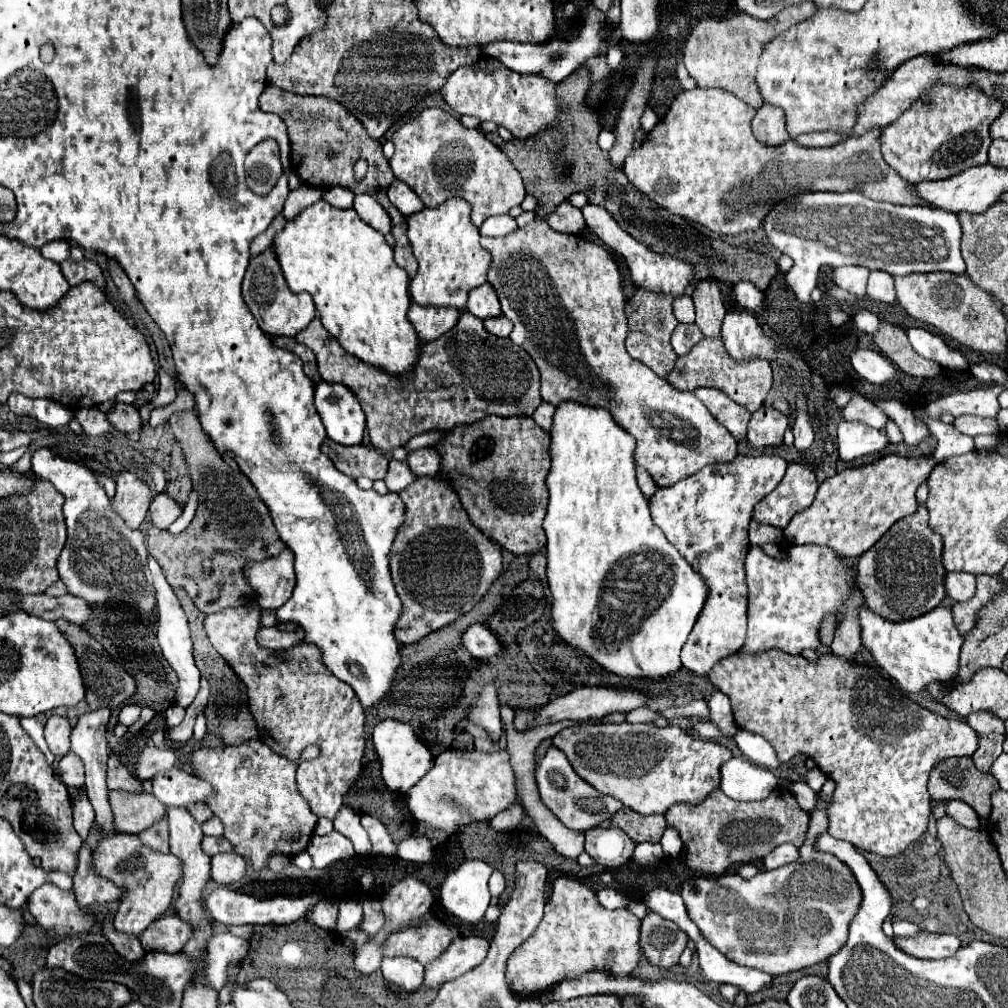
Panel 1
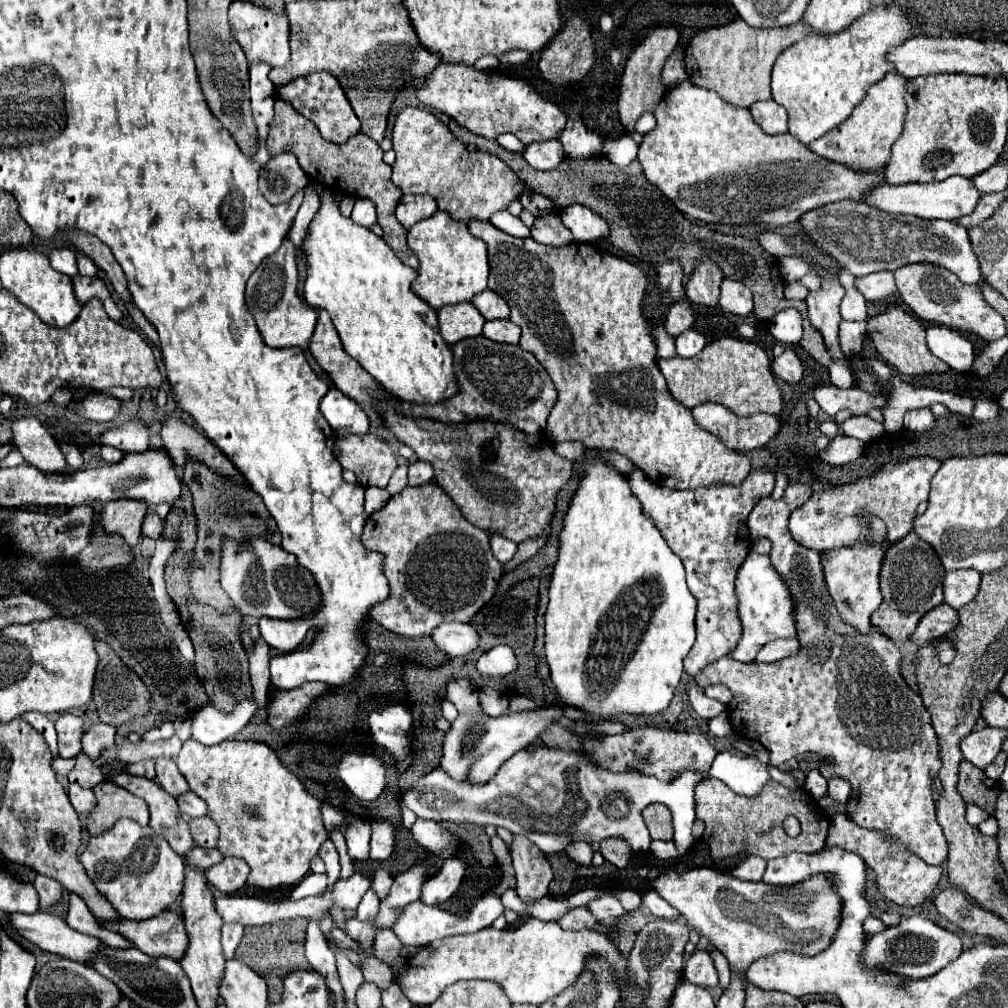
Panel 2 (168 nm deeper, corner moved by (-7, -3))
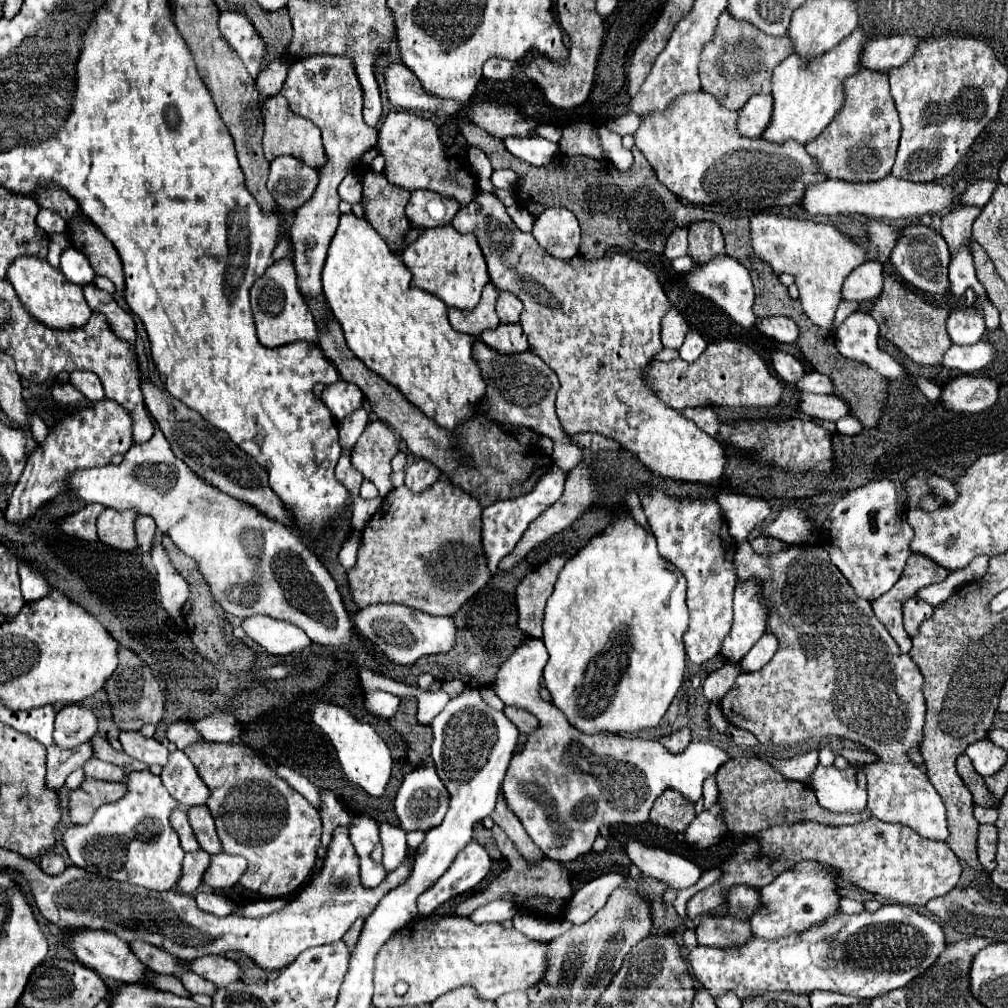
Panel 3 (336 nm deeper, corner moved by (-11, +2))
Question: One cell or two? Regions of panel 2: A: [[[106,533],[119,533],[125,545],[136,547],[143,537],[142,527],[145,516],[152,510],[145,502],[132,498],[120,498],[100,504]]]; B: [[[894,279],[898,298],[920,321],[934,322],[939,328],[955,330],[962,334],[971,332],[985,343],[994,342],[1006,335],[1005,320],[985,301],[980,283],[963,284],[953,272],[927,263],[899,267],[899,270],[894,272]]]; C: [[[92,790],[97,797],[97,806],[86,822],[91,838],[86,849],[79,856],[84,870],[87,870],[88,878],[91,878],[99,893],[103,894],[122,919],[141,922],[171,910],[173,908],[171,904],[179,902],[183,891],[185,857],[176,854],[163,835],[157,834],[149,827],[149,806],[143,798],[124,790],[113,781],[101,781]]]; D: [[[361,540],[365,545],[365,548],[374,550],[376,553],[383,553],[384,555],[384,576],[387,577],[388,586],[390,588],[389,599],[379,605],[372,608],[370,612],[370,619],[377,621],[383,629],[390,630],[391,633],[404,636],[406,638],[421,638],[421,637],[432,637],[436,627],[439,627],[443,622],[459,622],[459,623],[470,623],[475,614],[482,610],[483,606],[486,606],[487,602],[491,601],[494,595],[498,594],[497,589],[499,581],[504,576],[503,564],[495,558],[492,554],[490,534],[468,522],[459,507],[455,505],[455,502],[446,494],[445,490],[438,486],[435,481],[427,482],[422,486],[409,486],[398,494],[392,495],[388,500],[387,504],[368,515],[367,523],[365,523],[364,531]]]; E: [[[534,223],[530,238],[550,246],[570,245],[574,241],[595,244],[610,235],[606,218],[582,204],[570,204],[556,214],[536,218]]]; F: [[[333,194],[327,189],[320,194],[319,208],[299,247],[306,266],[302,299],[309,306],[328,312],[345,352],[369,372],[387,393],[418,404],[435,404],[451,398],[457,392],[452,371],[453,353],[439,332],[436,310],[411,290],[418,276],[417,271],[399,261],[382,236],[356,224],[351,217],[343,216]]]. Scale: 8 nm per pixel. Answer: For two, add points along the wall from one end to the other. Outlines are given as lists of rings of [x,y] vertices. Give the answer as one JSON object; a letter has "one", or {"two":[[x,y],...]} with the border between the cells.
{"A":"one","B":"one","C":{"two":[[148,825],[141,825],[133,819],[121,817],[108,829],[91,837]]},"D":"one","E":{"two":[[558,213],[557,215],[572,234],[574,240]]},"F":"one"}

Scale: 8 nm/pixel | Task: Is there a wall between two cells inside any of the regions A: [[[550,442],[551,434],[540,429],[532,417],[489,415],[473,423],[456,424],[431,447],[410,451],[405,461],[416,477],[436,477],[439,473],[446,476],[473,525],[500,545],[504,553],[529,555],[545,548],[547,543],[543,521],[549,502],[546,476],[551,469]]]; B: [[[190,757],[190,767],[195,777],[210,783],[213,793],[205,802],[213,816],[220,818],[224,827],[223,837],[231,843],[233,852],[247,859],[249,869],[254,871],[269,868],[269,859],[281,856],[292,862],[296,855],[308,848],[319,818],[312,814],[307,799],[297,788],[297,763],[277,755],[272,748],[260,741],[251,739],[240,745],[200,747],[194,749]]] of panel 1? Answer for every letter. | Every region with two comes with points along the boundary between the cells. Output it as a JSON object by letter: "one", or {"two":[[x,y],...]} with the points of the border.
{"A":{"two":[[431,445],[438,454],[440,472]]},"B":"one"}

